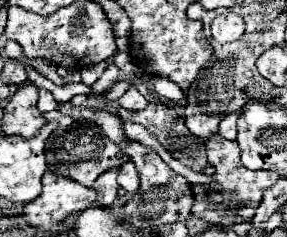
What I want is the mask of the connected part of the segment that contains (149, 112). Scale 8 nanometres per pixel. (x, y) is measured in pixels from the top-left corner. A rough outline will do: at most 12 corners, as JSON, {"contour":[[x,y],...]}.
{"contour":[[163,103],[143,111],[119,107],[183,165],[213,175],[205,145]]}

